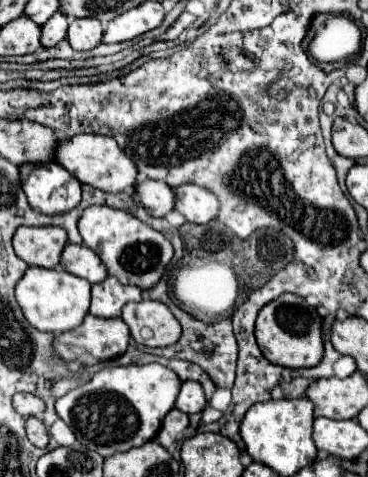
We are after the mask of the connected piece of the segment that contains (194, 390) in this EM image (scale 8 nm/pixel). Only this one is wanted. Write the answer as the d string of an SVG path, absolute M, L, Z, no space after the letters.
M194 380L182 382L180 394L176 398L176 408L186 414L194 414L194 412L202 412L204 406L206 406L206 396L202 386Z

